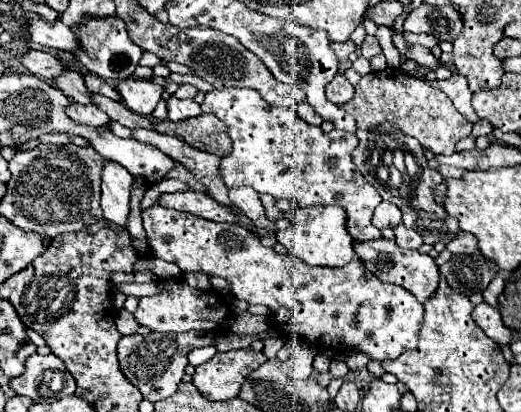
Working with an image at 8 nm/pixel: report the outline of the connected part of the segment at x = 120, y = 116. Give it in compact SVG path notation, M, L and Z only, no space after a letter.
M93 93L93 97L97 97L97 107L101 107L113 121L117 121L117 123L121 123L129 129L141 129L141 127L153 129L153 123L147 117L133 113L121 101L111 101L111 99L107 99L103 95L97 95L97 93Z

